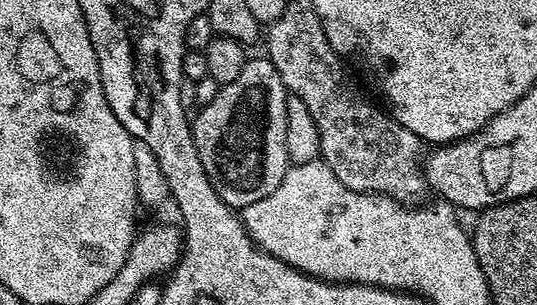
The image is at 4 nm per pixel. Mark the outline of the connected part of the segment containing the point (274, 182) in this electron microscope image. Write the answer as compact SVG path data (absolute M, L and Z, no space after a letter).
M251 57L247 60L240 76L236 76L236 80L232 80L227 86L219 86L216 96L212 96L210 103L201 107L192 118L194 143L196 152L200 156L200 164L204 164L208 180L216 188L218 195L226 201L226 205L231 208L256 204L256 200L264 200L264 196L276 192L276 188L280 188L280 180L284 180L291 165L288 156L288 108L286 107L288 91L280 72L276 72L269 57L261 57Z

